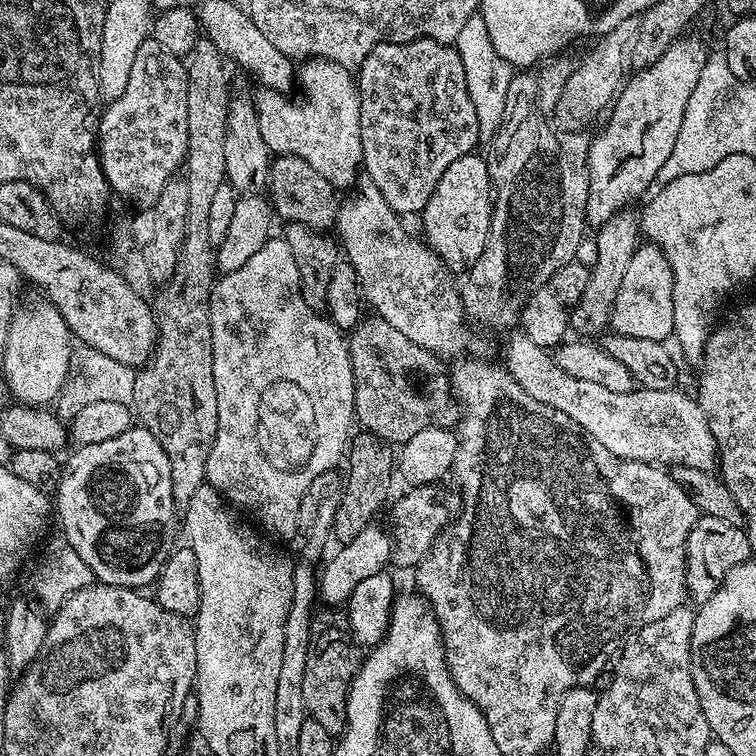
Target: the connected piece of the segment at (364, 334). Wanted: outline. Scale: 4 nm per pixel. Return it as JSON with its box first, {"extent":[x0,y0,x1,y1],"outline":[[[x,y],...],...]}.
{"extent":[347,315,462,446],"outline":[[[377,315],[361,320],[347,342],[354,374],[356,420],[363,431],[374,433],[389,445],[402,446],[418,430],[452,428],[459,421],[462,409],[454,399],[450,368],[437,353],[410,342],[402,330],[394,330],[390,322]]]}

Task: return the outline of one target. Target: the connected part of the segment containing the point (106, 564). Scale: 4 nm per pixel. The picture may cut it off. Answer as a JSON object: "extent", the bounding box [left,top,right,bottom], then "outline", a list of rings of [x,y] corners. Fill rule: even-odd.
{"extent":[54,426,178,590],"outline":[[[134,426],[130,430],[126,430],[126,434],[118,434],[118,438],[109,438],[107,442],[94,442],[93,444],[81,444],[75,449],[77,452],[69,458],[68,464],[63,465],[62,475],[59,477],[58,485],[60,484],[60,489],[57,490],[56,496],[54,492],[54,512],[60,515],[60,528],[62,531],[63,539],[68,541],[70,546],[74,546],[74,550],[82,558],[82,562],[86,562],[86,566],[90,566],[93,577],[99,583],[102,584],[116,584],[119,588],[135,588],[137,590],[143,589],[145,586],[143,584],[151,585],[153,581],[159,577],[160,571],[164,569],[164,563],[168,561],[168,557],[172,555],[174,549],[177,547],[178,541],[176,541],[176,515],[178,515],[178,509],[176,503],[174,502],[174,494],[172,493],[172,478],[170,476],[170,462],[168,461],[168,455],[162,450],[162,446],[158,442],[158,438],[154,438],[154,434],[150,434],[143,428],[143,426]]]}

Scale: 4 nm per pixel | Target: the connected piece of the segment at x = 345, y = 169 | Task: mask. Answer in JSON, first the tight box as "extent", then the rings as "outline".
{"extent":[255,58,364,189],"outline":[[[308,58],[301,64],[304,64],[298,68],[298,84],[300,82],[304,87],[301,104],[291,100],[290,95],[283,91],[272,88],[261,87],[260,93],[255,93],[262,142],[266,142],[269,153],[297,156],[310,162],[310,166],[314,166],[314,170],[318,170],[318,174],[322,174],[322,178],[326,178],[333,188],[351,189],[357,183],[356,171],[359,173],[364,163],[357,77],[349,69],[329,60]]]}

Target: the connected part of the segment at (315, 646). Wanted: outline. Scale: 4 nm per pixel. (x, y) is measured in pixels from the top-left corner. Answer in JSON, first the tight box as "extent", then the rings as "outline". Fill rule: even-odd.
{"extent":[302,610,362,738],"outline":[[[324,610],[315,617],[315,636],[311,648],[308,649],[306,674],[302,674],[302,695],[306,698],[306,710],[314,722],[319,722],[334,738],[343,733],[348,722],[348,692],[352,689],[354,678],[362,667],[362,649],[348,629],[348,617],[340,610]]]}

